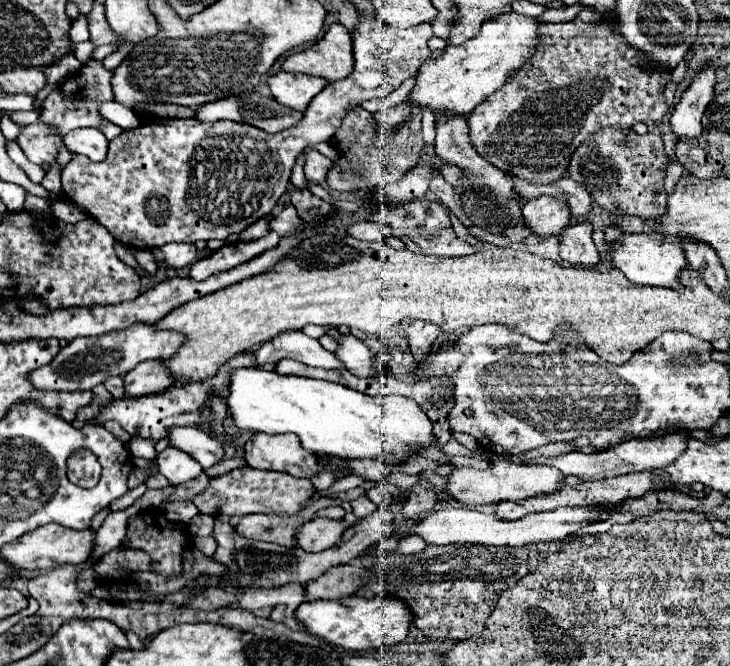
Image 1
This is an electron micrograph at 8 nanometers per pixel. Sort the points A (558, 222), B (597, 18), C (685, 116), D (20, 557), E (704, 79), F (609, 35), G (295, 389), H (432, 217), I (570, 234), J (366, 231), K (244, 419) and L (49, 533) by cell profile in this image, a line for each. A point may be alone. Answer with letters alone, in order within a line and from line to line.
A
B F
C E
D L
G K
H
I
J

